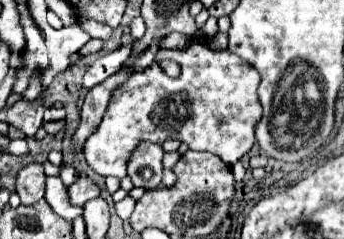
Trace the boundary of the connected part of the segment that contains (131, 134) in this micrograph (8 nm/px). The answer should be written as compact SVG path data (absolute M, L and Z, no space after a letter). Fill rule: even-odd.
M193 39L189 49L175 51L175 49L161 49L157 53L155 63L141 71L133 73L129 81L125 81L111 97L109 107L105 111L105 117L97 131L87 139L87 145L83 147L83 155L87 165L103 175L103 177L117 177L123 179L127 175L125 163L131 155L131 149L139 141L151 141L151 143L163 143L169 137L181 139L191 149L203 149L219 155L227 165L235 165L255 143L253 127L261 117L261 105L257 99L257 85L259 85L259 73L251 69L245 61L239 61L239 57L231 57L225 51L211 51L205 39ZM163 59L173 59L181 67L181 75L177 79L171 79L159 65Z

